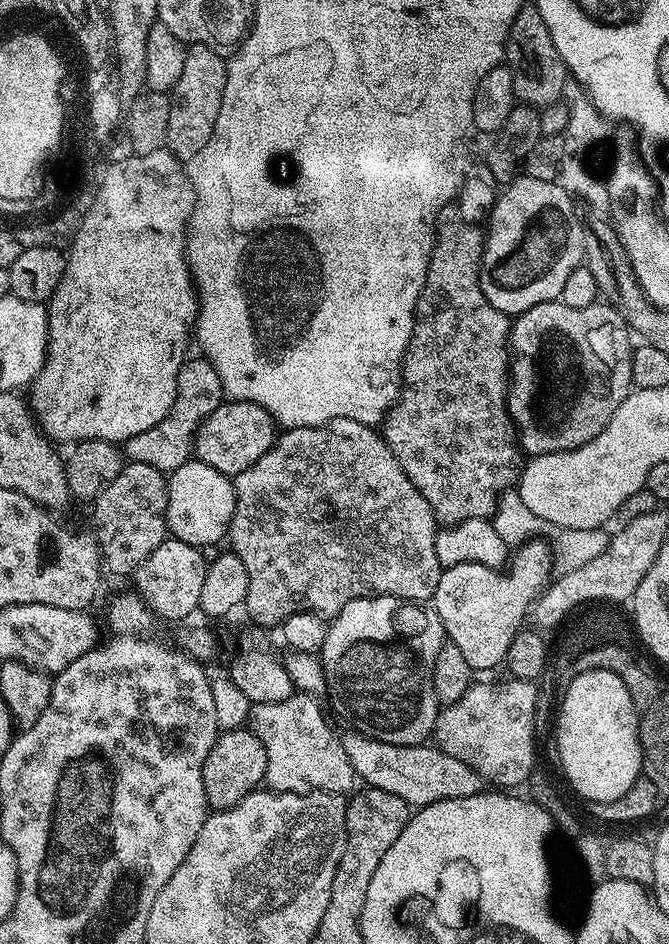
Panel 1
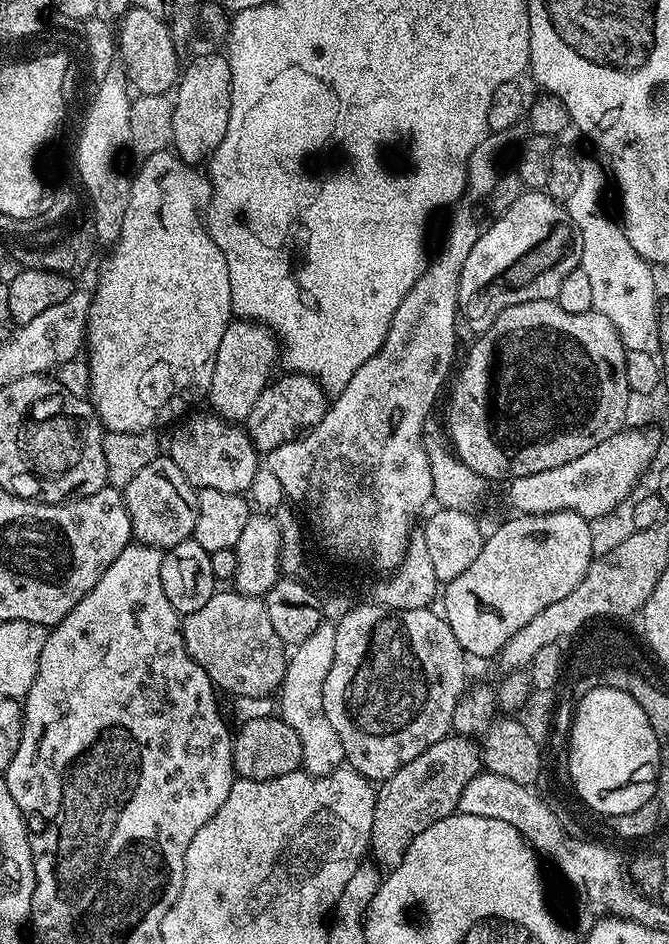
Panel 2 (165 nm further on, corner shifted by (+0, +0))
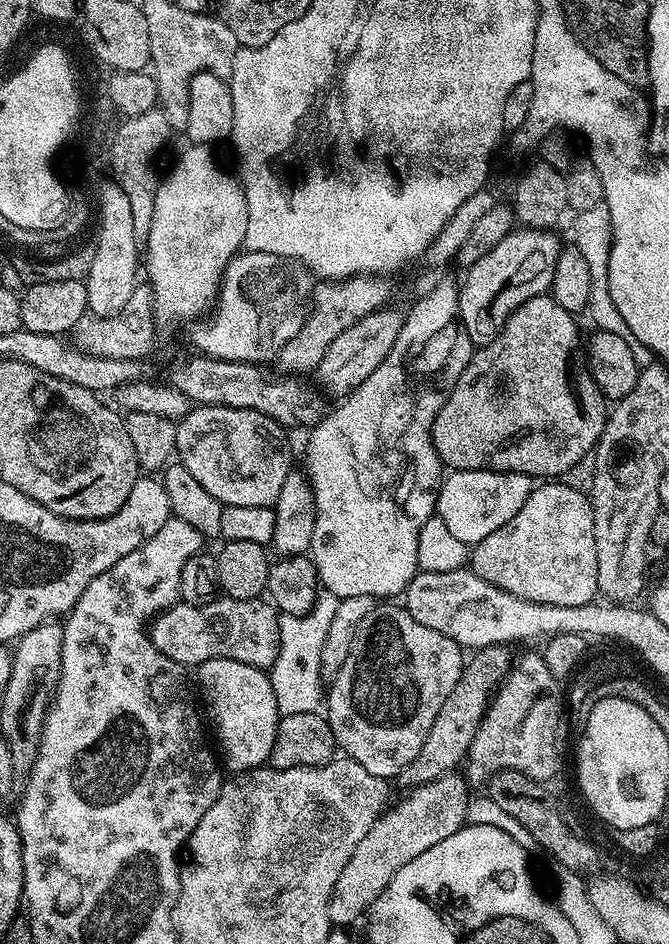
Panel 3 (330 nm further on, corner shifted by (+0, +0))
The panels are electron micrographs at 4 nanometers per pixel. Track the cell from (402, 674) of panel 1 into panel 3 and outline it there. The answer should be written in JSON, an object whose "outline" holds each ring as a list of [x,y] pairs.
{"outline":[[[377,603],[370,610],[370,614],[366,614],[366,618],[362,618],[362,622],[357,624],[356,633],[350,646],[350,654],[346,654],[346,662],[342,662],[342,670],[338,670],[336,675],[331,677],[332,689],[329,692],[327,689],[326,692],[326,719],[332,728],[337,749],[347,759],[358,762],[358,766],[362,766],[362,770],[370,770],[370,774],[385,778],[399,777],[400,772],[406,770],[406,766],[410,766],[410,762],[414,762],[418,758],[418,750],[422,750],[422,742],[426,742],[426,734],[430,734],[430,726],[434,726],[434,718],[438,718],[438,710],[442,710],[442,702],[446,702],[446,698],[450,698],[450,690],[454,690],[465,663],[465,653],[460,644],[454,642],[454,638],[446,638],[446,634],[438,634],[438,630],[430,630],[430,626],[422,626],[422,622],[414,622],[408,609],[399,603]]]}

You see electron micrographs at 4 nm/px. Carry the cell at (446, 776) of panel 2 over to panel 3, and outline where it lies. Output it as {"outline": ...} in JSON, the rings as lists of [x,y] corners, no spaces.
{"outline":[[[451,772],[411,788],[397,806],[391,805],[381,813],[338,876],[328,907],[331,925],[344,926],[359,917],[361,919],[382,890],[388,888],[391,878],[402,866],[450,837],[467,823],[472,792],[467,779],[458,775]]]}

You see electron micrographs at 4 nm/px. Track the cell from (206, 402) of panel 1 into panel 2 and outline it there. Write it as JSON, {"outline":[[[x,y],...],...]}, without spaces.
{"outline":[[[233,319],[226,334],[222,334],[222,342],[214,358],[212,389],[207,394],[207,399],[212,400],[211,411],[223,420],[247,421],[250,410],[254,410],[254,402],[258,402],[258,394],[262,394],[264,387],[273,379],[272,367],[275,364],[278,364],[275,335],[255,320]]]}

